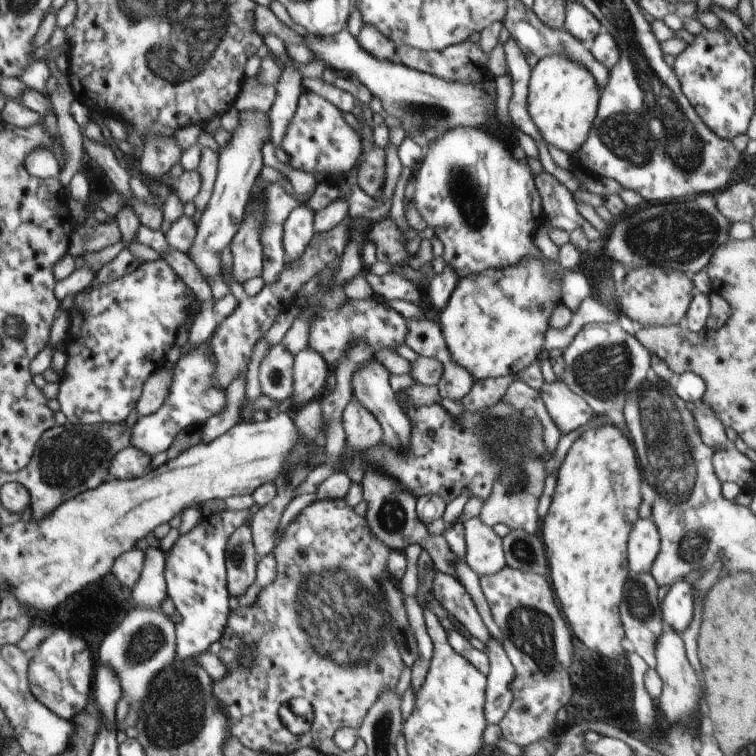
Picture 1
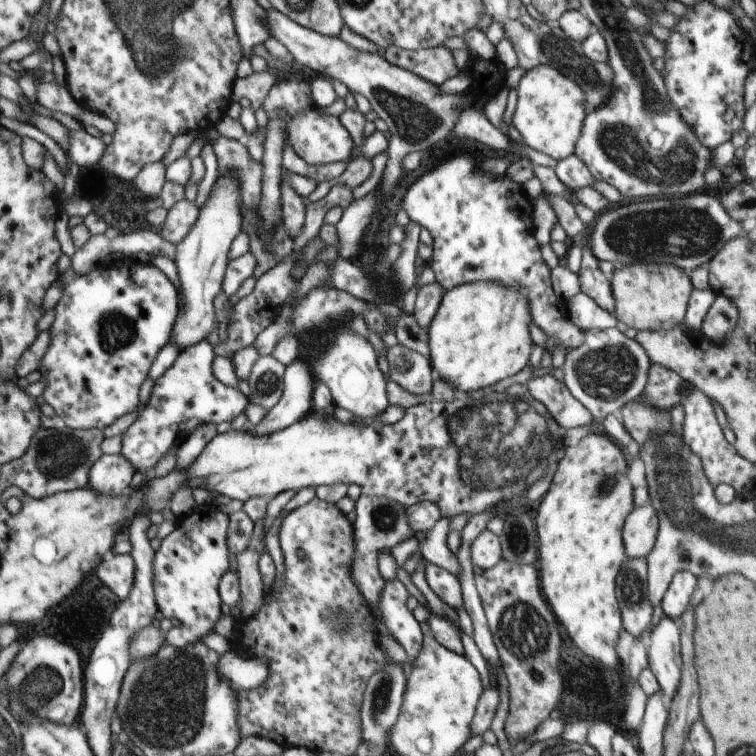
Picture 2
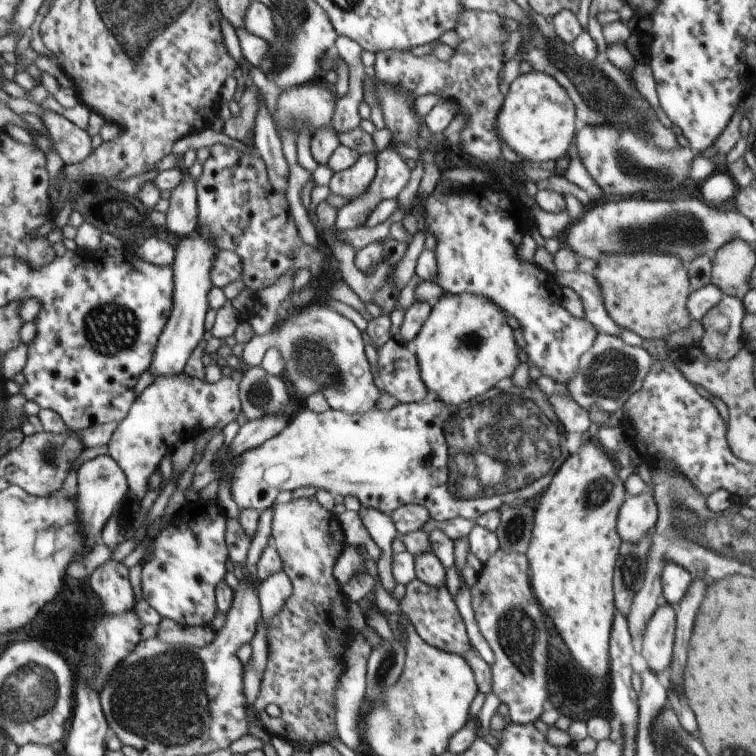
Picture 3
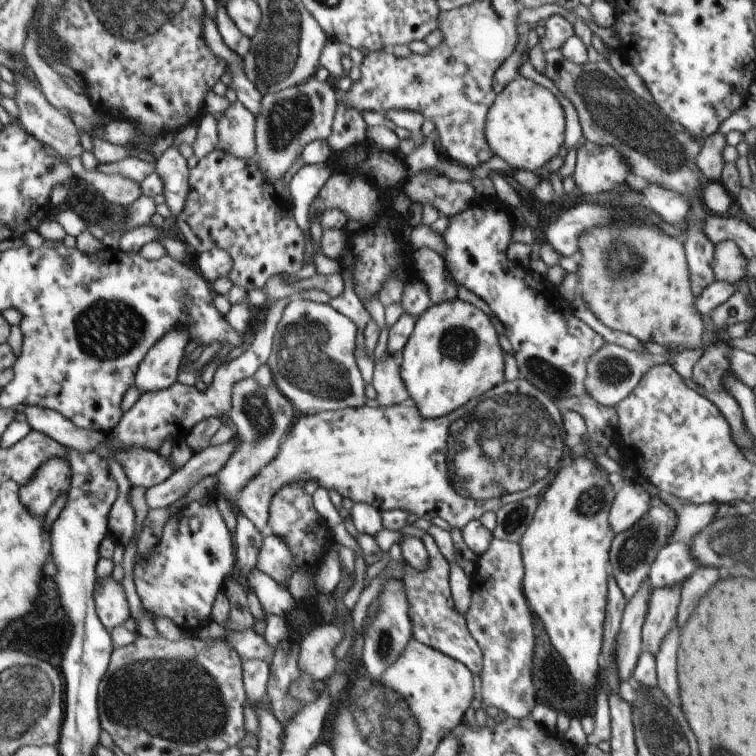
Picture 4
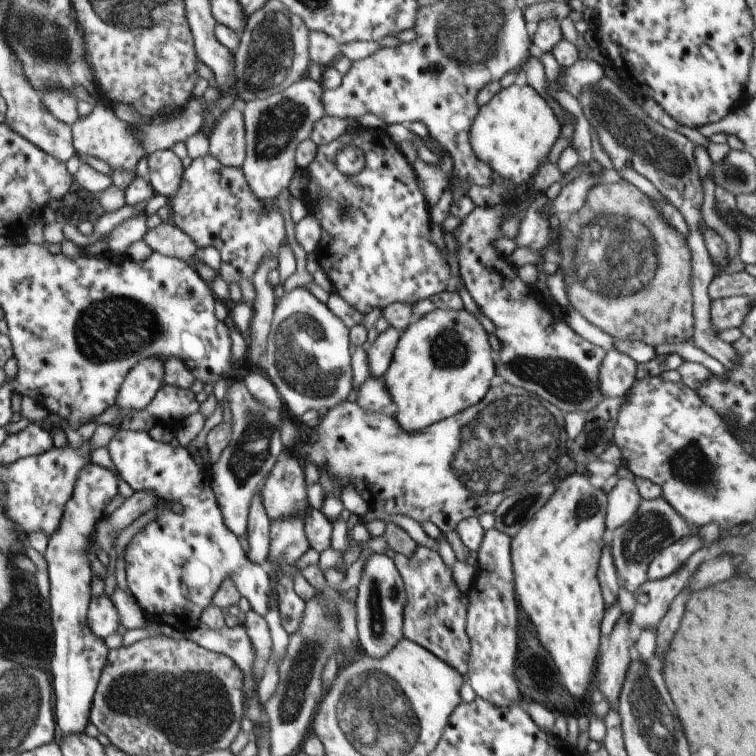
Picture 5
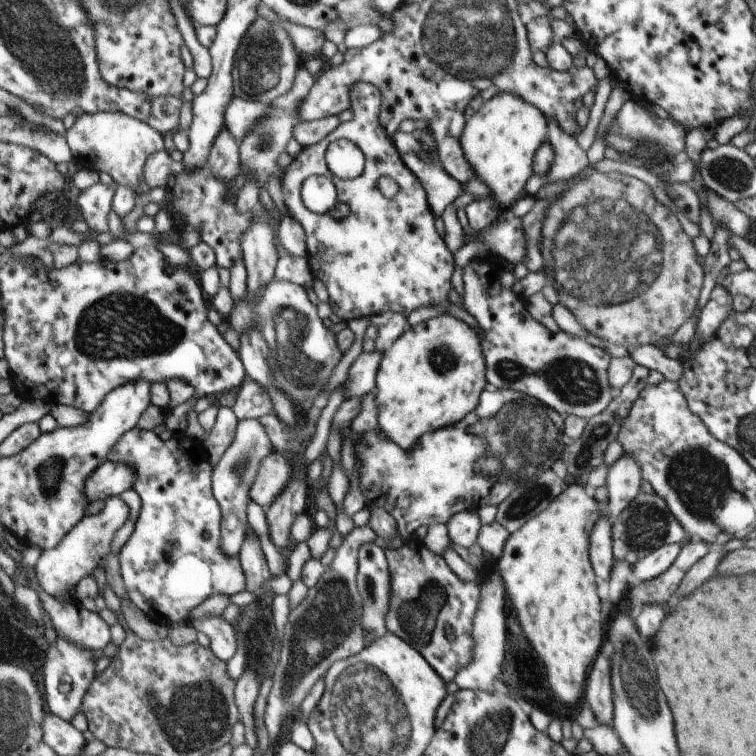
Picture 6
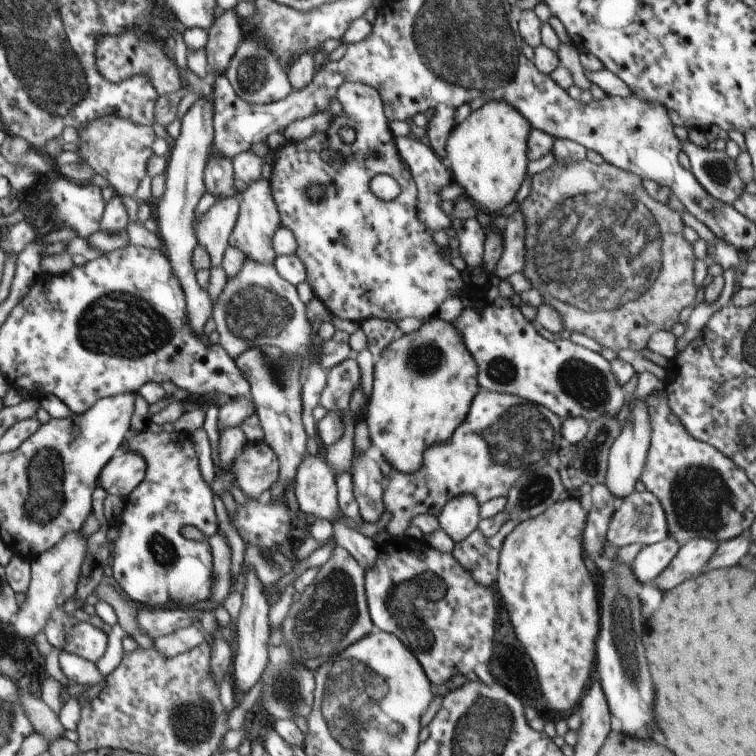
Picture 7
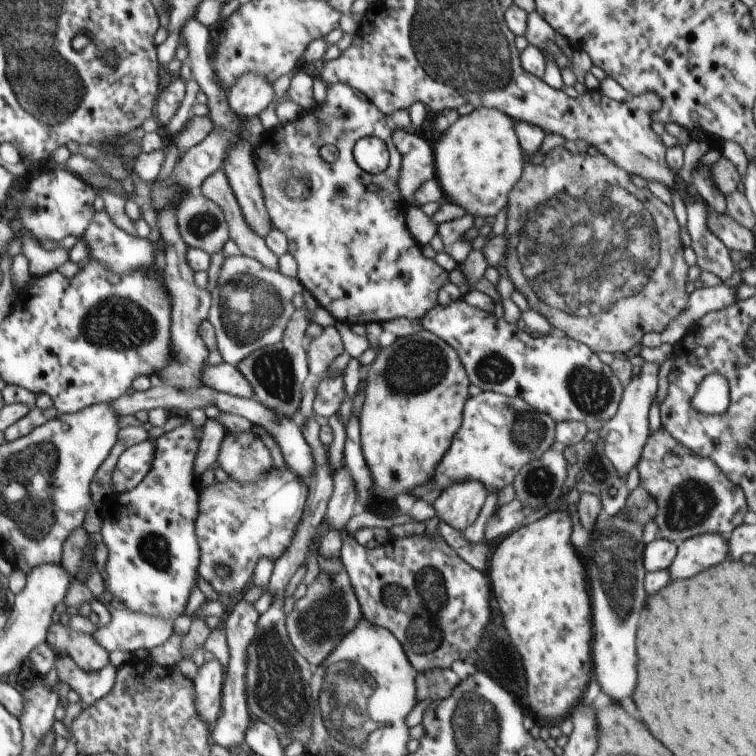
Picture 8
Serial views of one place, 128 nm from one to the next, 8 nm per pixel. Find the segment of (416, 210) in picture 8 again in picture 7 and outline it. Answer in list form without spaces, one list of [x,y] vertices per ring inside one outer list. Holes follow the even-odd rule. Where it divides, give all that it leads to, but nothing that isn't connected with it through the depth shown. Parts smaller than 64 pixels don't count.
[[[412,134],[407,137],[396,137],[395,143],[400,158],[404,161],[417,184],[418,218],[433,234],[436,230],[446,230],[446,228],[452,227],[453,218],[440,209],[441,196],[439,195],[443,188],[448,187],[453,182],[453,172],[449,170],[448,164],[431,149],[429,142],[417,139]]]

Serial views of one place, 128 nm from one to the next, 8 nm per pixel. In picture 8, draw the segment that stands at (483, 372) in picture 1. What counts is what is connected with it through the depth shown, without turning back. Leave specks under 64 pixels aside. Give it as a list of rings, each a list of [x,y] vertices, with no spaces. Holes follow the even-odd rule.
[[[426,329],[419,330],[412,336],[397,337],[391,346],[381,348],[374,362],[369,366],[368,376],[365,384],[365,401],[363,409],[359,414],[359,425],[361,428],[361,447],[364,453],[364,458],[369,466],[369,471],[372,473],[375,482],[375,494],[379,501],[395,501],[394,496],[398,494],[412,494],[416,488],[426,488],[430,486],[431,478],[435,475],[436,465],[443,459],[444,454],[450,448],[452,439],[456,431],[460,428],[463,419],[463,408],[465,402],[470,397],[468,386],[471,382],[468,378],[466,369],[458,356],[458,352],[452,348],[444,339],[438,338],[434,333]]]

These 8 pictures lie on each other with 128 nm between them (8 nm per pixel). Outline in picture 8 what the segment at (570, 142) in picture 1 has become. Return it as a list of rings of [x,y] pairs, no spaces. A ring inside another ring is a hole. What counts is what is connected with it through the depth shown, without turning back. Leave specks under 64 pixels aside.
[[[477,108],[461,117],[448,130],[431,141],[435,158],[435,176],[445,192],[444,200],[461,206],[474,218],[496,216],[507,205],[512,187],[520,180],[527,155],[515,131],[515,120],[497,108]]]

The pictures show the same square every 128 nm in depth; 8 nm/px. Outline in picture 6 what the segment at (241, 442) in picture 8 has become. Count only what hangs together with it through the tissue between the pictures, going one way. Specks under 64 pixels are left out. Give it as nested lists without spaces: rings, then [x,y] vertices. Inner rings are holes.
[[[274,451],[264,458],[256,473],[249,495],[265,510],[282,494],[293,475],[291,462],[282,453]]]

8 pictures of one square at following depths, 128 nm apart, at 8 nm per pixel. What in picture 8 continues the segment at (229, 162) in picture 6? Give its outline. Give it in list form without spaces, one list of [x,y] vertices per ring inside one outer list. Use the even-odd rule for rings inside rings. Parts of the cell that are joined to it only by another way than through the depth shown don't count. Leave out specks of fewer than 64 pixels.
[[[222,168],[207,176],[199,191],[223,209],[227,224],[230,226],[230,238],[238,245],[241,254],[255,258],[266,268],[277,270],[279,257],[268,248],[261,236],[248,228],[236,195]]]

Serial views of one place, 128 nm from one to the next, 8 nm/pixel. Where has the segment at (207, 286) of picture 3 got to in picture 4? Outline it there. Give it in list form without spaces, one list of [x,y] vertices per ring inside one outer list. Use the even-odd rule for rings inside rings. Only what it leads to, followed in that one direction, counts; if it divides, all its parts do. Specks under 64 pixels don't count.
[[[178,326],[151,348],[135,374],[136,390],[140,394],[168,389],[177,382],[182,350],[186,350],[186,344],[190,342],[190,333],[188,327]]]

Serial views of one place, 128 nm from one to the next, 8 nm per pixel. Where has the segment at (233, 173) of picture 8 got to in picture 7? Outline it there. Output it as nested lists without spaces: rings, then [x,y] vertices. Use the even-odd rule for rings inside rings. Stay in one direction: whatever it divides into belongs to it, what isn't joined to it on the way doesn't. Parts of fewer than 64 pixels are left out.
[[[261,178],[238,196],[242,200],[242,207],[239,208],[239,218],[230,236],[230,244],[242,250],[246,258],[251,261],[272,265],[277,257],[272,241],[274,233],[281,226],[281,220],[271,191],[271,184]]]

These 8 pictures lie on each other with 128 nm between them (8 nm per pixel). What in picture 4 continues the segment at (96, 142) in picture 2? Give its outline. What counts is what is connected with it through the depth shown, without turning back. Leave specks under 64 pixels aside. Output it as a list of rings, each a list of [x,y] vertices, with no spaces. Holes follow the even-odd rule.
[[[14,71],[12,72],[16,76],[20,76],[20,80],[16,78],[17,83],[14,84],[18,90],[15,101],[20,110],[17,118],[24,124],[26,130],[42,144],[54,148],[64,159],[81,156],[84,149],[80,143],[79,130],[76,128],[74,121],[70,119],[66,112],[54,108],[54,106],[47,101],[44,93],[36,88],[32,82],[25,80],[21,74],[15,73]]]

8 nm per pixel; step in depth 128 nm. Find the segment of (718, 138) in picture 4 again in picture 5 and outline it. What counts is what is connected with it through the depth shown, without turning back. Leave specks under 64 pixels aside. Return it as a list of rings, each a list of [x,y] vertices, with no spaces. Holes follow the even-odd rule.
[[[709,172],[708,176],[703,179],[705,199],[701,210],[702,216],[708,229],[713,229],[726,241],[726,245],[728,245],[728,259],[733,260],[735,257],[739,257],[740,238],[734,230],[724,224],[721,220],[722,217],[717,213],[716,197],[714,197],[716,186],[716,181]]]

